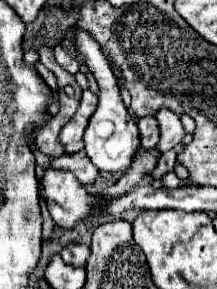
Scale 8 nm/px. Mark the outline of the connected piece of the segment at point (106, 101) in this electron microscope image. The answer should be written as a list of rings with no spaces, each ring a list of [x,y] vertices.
[[[75,30],[75,50],[79,56],[85,58],[87,70],[93,72],[93,76],[99,84],[99,106],[97,106],[95,114],[91,116],[89,126],[85,130],[85,152],[101,172],[119,172],[119,170],[125,172],[131,166],[135,152],[141,146],[139,128],[133,122],[127,106],[121,100],[117,78],[113,76],[109,62],[105,58],[103,50],[99,50],[99,44],[95,42],[95,38],[91,38],[91,34],[85,34],[85,30]]]

